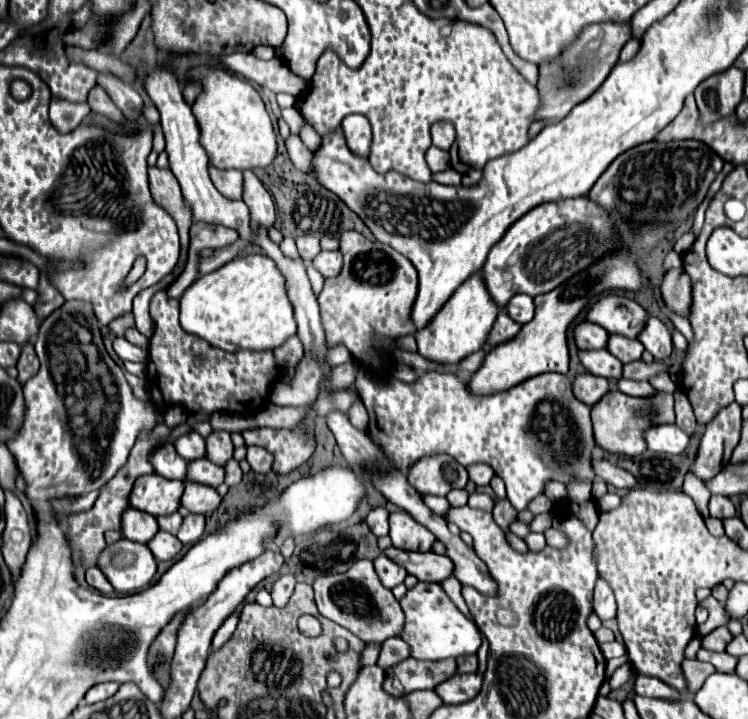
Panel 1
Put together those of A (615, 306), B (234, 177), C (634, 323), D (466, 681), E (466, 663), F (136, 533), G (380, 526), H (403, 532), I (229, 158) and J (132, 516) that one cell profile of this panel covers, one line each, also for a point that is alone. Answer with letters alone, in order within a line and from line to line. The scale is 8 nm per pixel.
A C
B
D
E
F J
G
H
I

